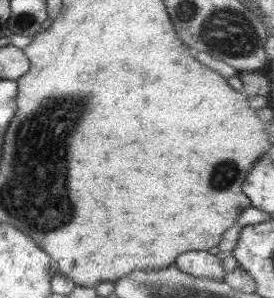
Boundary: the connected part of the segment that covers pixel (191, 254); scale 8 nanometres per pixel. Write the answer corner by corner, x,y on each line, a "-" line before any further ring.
199,249
198,251
181,252
175,258
175,265
180,272
193,278
204,278
214,281
221,281
225,274
221,261
208,251

